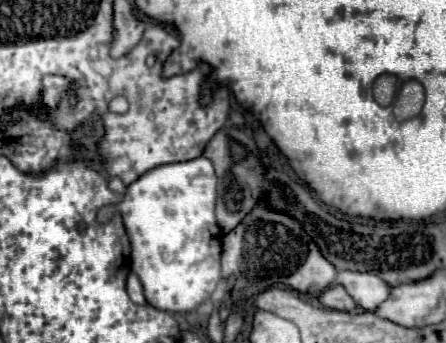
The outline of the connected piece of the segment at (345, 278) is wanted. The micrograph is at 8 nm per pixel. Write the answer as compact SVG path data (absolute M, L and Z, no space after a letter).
M338 272L336 280L332 286L344 286L348 294L352 294L352 300L362 308L362 310L376 310L380 302L388 298L390 288L374 274L368 272Z

